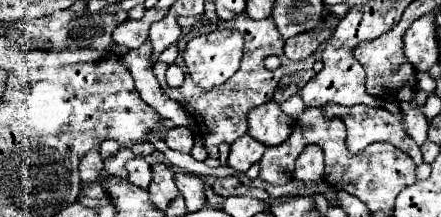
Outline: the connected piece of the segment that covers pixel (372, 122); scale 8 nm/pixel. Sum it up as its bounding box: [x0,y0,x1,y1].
[324,105,422,165]

